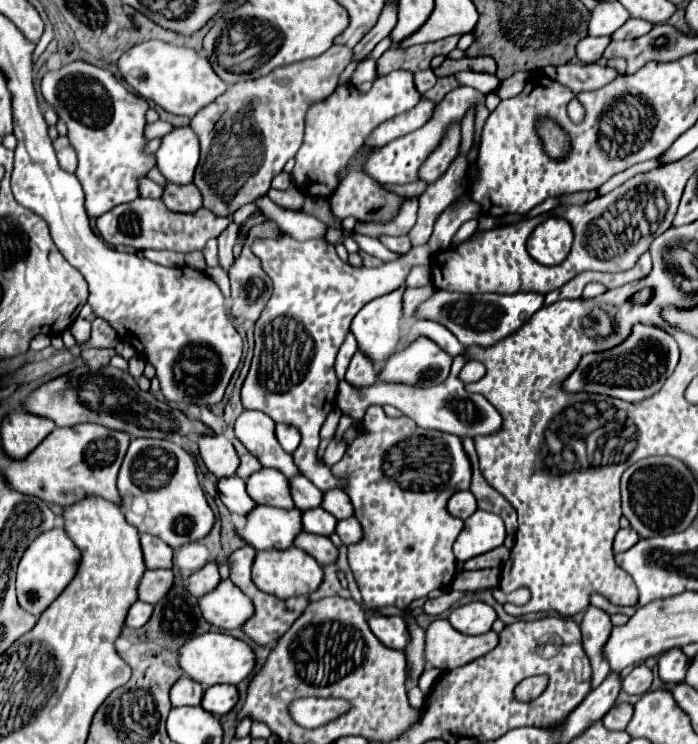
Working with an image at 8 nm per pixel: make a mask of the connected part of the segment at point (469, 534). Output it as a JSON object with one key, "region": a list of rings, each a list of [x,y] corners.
{"region":[[[475,511],[457,537],[453,551],[457,561],[469,561],[477,555],[501,547],[505,541],[505,525],[499,515],[487,511]]]}

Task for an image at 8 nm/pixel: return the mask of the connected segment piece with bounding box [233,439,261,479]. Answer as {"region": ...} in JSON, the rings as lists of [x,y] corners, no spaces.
{"region":[[[233,439],[233,447],[237,449],[237,453],[239,453],[239,471],[235,473],[237,477],[241,477],[241,479],[247,479],[249,475],[253,475],[255,471],[259,471],[261,469],[261,463],[241,445],[241,441],[239,439]]]}

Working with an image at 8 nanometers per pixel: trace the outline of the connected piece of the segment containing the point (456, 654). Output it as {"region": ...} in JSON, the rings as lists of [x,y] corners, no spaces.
{"region":[[[437,617],[425,631],[425,661],[435,669],[449,671],[489,653],[497,641],[495,631],[471,637],[455,631],[447,619]]]}

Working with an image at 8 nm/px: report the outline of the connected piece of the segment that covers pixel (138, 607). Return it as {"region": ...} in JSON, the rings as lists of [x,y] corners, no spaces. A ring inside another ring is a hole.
{"region":[[[135,601],[135,603],[129,607],[129,611],[127,611],[125,625],[127,625],[127,627],[133,627],[133,629],[139,629],[139,627],[143,627],[143,625],[149,621],[151,613],[153,613],[153,605],[143,603],[143,601]]]}

